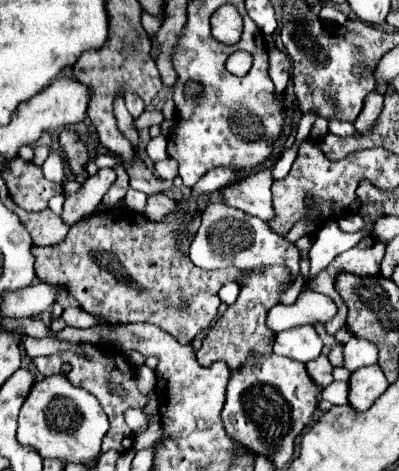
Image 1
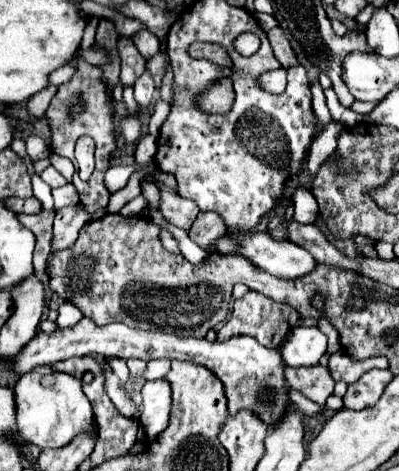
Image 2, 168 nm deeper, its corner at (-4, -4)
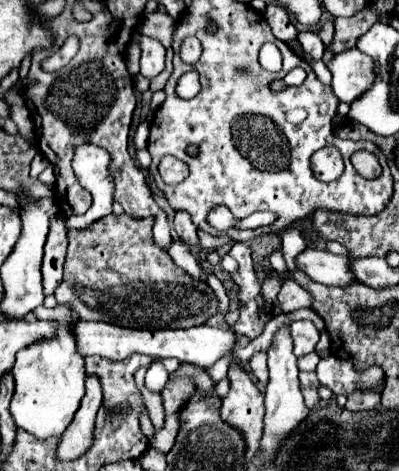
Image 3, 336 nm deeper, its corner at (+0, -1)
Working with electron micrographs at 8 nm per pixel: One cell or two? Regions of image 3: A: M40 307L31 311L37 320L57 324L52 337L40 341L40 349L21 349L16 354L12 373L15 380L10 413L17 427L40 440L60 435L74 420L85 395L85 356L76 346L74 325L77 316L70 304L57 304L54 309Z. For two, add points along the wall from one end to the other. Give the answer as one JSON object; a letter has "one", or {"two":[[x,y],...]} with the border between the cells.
{"A":"one"}

